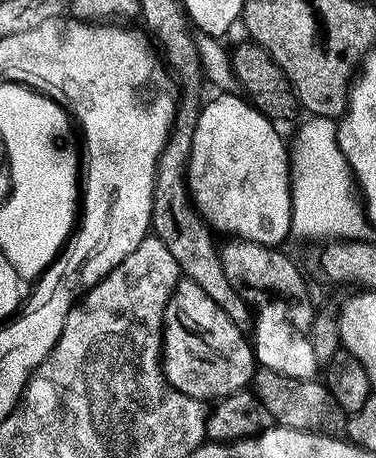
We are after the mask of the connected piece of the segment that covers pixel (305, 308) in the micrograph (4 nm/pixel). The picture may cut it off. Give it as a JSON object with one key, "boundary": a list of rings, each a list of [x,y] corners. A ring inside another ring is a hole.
{"boundary":[[[229,239],[226,242],[226,245],[220,246],[219,252],[223,271],[231,287],[235,287],[235,291],[239,291],[239,295],[250,303],[269,301],[272,297],[278,297],[281,301],[293,301],[289,309],[287,308],[289,321],[295,328],[309,331],[312,327],[315,305],[309,301],[301,301],[305,297],[305,277],[301,274],[300,267],[287,254],[280,253],[280,248],[240,239]]]}

